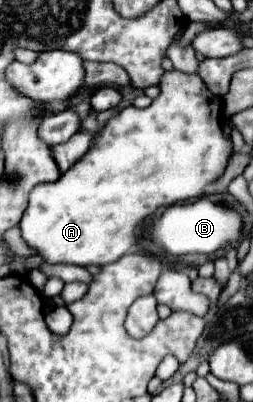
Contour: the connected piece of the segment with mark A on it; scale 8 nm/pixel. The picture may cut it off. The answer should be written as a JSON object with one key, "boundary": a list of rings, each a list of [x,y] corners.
{"boundary":[[[179,70],[163,74],[159,88],[161,94],[149,108],[139,110],[135,106],[127,106],[109,118],[95,134],[89,152],[61,174],[57,182],[33,188],[19,228],[27,244],[37,248],[47,264],[103,266],[119,260],[137,242],[139,224],[155,214],[157,208],[201,198],[207,194],[207,186],[223,176],[233,152],[233,142],[223,136],[221,98],[215,96],[205,82],[201,82],[199,74],[183,74]]]}

